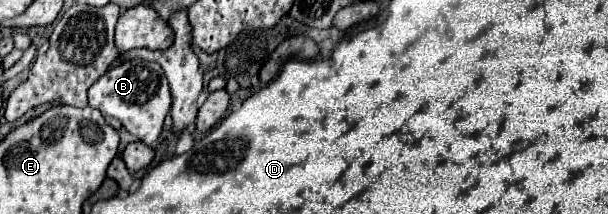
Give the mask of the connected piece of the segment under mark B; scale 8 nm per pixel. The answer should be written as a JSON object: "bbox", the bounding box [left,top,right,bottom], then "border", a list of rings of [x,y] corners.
{"bbox":[89,59,171,145],"border":[[[145,59],[125,61],[119,65],[113,65],[105,75],[101,75],[93,83],[93,87],[89,89],[89,105],[93,109],[99,109],[105,117],[109,115],[109,117],[119,119],[131,135],[151,145],[157,141],[165,115],[171,107],[169,83],[159,63],[145,61]]]}

